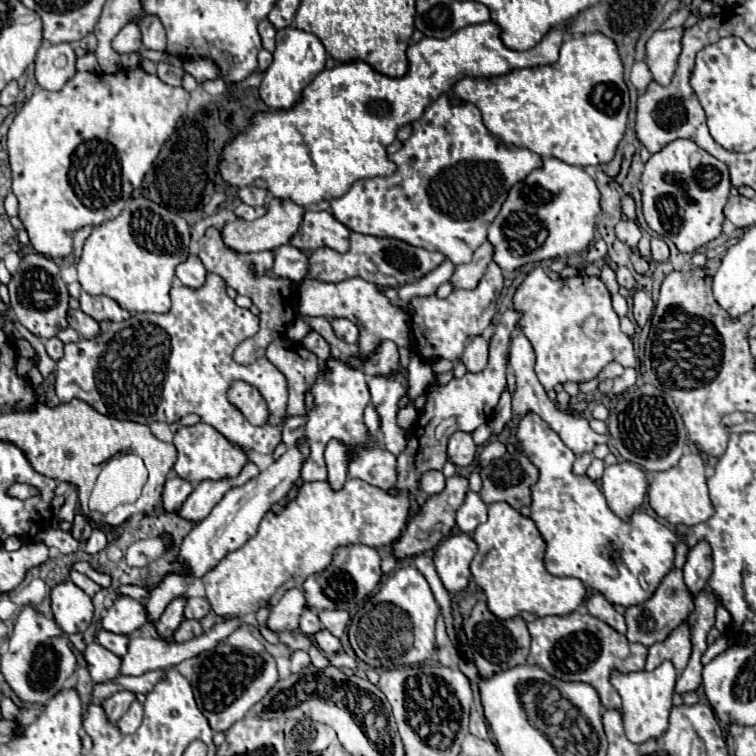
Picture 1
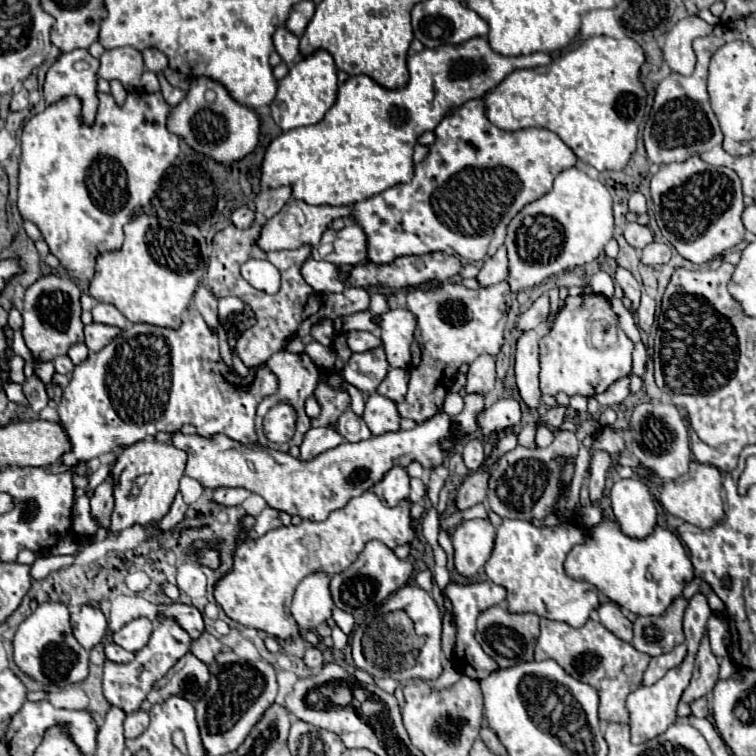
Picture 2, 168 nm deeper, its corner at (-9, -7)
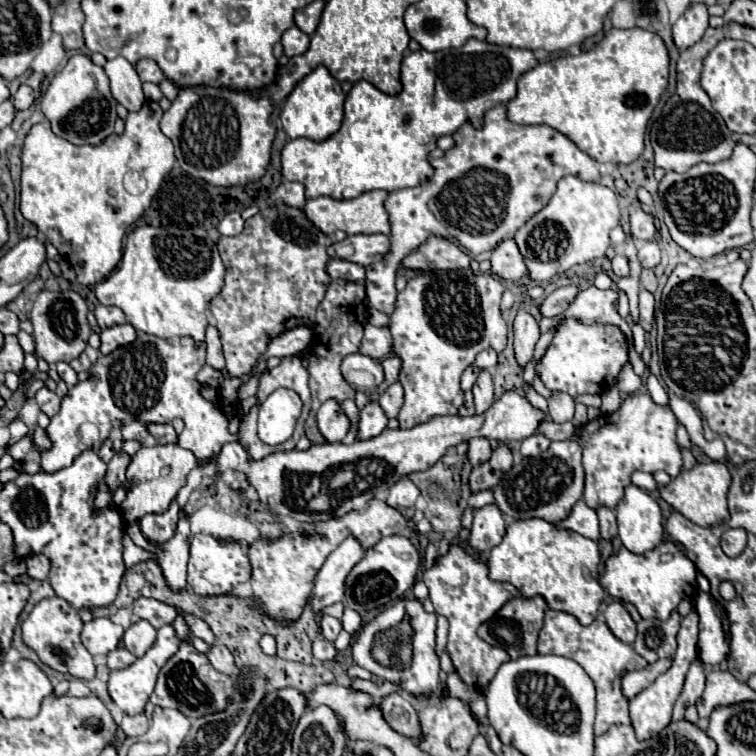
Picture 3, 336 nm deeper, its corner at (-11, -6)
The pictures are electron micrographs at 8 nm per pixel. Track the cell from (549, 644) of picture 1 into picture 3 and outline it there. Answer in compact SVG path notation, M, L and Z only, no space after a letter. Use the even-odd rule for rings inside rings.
M546 609L546 619L544 627L538 637L538 653L542 655L560 655L576 661L592 679L596 687L596 723L594 723L594 735L606 733L610 725L616 723L630 723L628 717L628 701L622 695L620 681L624 673L634 671L634 669L644 669L648 663L632 649L632 645L622 643L614 633L608 629L604 621L594 621L590 625L580 625L576 617L564 611L554 611Z

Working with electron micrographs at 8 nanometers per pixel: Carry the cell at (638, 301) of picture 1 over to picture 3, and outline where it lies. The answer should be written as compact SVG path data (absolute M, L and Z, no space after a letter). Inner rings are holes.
M640 289L640 325L650 331L654 324L655 299L650 291Z

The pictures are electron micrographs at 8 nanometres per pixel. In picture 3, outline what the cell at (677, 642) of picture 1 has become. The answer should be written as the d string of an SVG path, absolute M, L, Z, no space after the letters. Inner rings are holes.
M660 659L652 665L646 665L644 669L640 671L628 671L624 677L622 677L622 693L626 699L632 699L636 693L644 691L660 673L668 671L672 665L672 659Z

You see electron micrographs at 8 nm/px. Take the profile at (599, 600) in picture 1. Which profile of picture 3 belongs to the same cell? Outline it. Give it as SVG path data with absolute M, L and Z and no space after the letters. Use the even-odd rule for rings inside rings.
M612 601L604 609L604 619L610 631L624 643L634 643L636 639L636 623L626 611L626 607L620 601Z

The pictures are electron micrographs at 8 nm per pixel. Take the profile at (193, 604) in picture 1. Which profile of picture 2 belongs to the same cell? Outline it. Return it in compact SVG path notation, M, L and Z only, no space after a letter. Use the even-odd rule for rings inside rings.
M174 602L170 606L160 606L160 614L174 618L190 634L190 638L194 638L194 640L204 632L202 612L198 608L194 608L194 606Z

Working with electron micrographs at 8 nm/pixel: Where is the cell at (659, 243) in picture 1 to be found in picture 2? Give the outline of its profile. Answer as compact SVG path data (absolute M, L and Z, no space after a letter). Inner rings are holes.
M652 242L642 250L642 262L648 266L662 266L670 262L670 248L664 242Z

